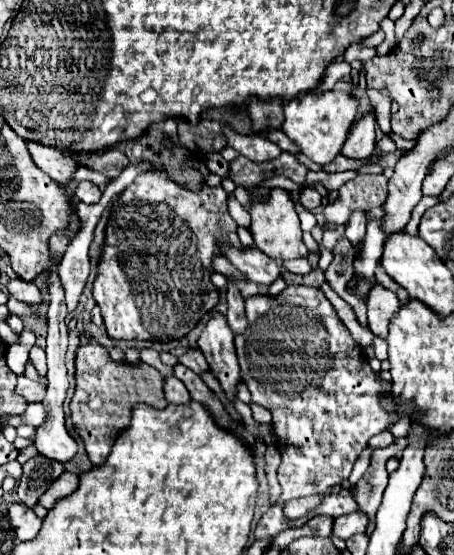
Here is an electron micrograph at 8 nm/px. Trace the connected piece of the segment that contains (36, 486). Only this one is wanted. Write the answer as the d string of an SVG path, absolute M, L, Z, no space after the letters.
M43 456L31 458L23 464L23 476L17 486L17 494L21 502L27 508L33 508L39 502L39 496L49 488L51 482L57 480L57 476L63 474L63 464L55 460L47 460Z

